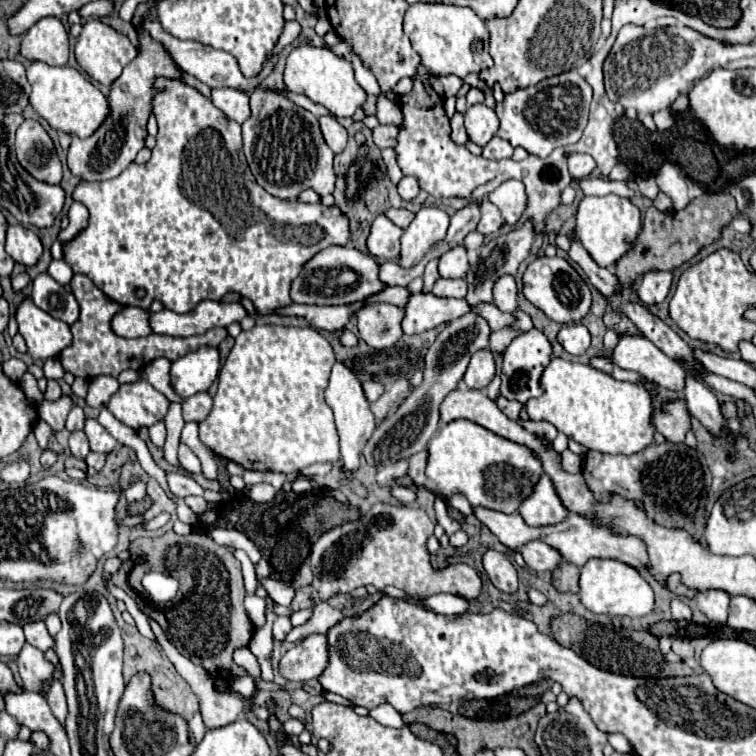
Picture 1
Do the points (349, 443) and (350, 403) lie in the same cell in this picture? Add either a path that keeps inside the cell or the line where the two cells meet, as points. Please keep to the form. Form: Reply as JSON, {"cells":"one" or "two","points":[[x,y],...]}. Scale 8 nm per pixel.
{"cells":"one","points":[[357,423]]}

